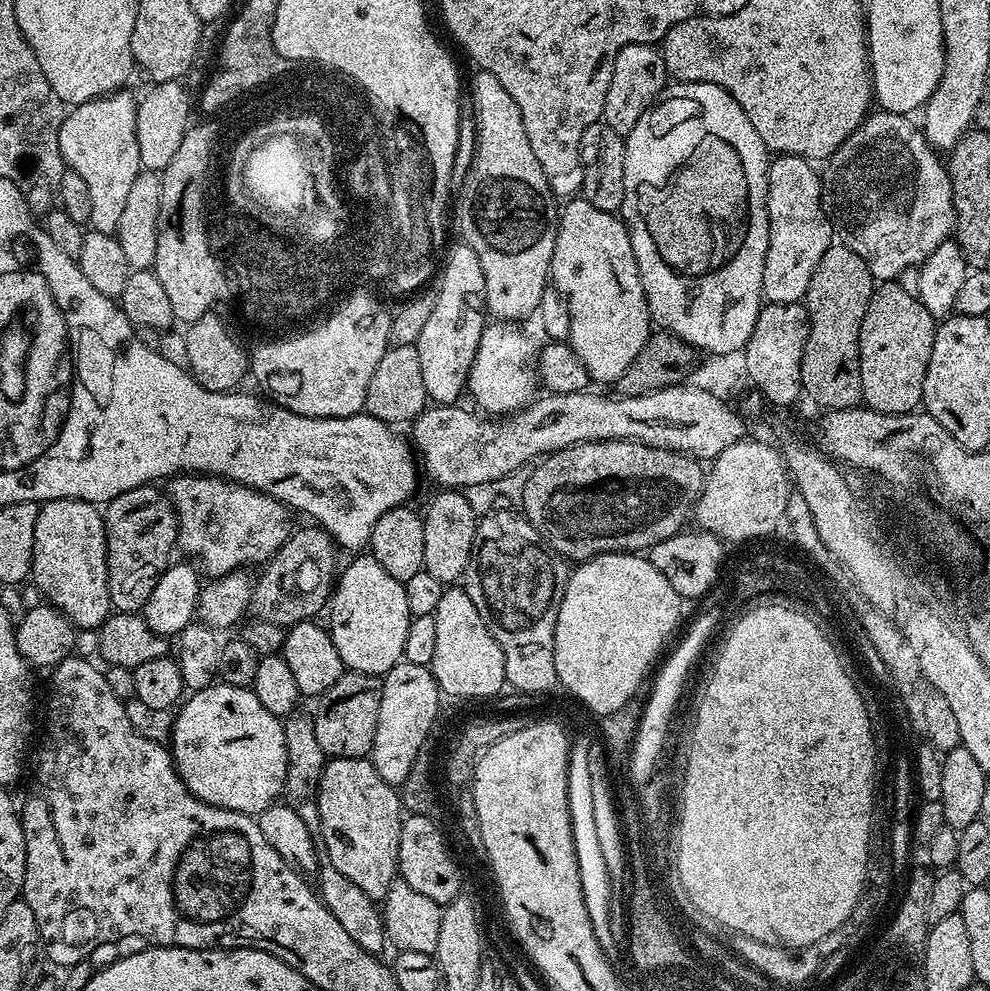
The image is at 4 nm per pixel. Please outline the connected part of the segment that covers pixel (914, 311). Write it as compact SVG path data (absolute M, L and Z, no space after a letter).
M900 282L881 283L872 293L860 331L863 403L876 412L891 416L903 416L921 407L924 399L924 379L930 366L930 350L934 350L934 334L938 323L937 317L932 316L926 306L922 306L920 297L909 289L908 292Z

